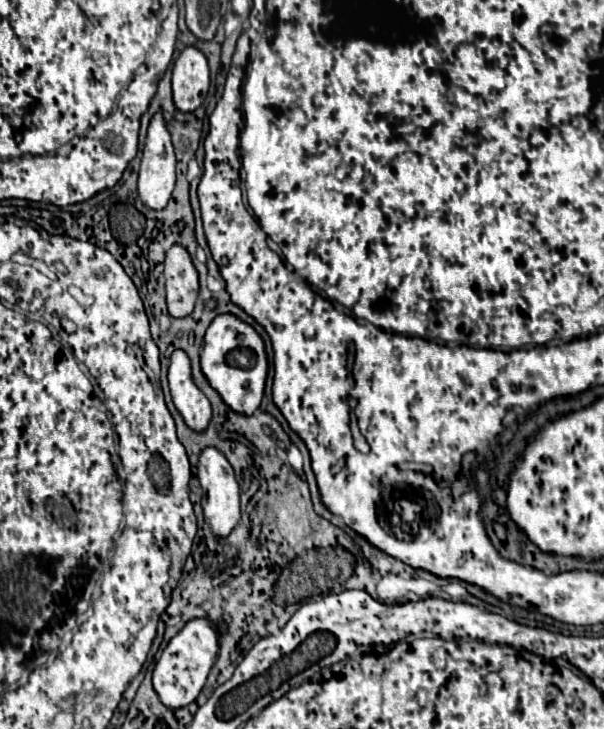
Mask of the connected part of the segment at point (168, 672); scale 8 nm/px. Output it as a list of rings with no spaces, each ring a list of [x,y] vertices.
[[[193,619],[169,641],[153,671],[153,687],[165,707],[181,709],[199,697],[217,655],[217,639],[217,631],[207,619]]]

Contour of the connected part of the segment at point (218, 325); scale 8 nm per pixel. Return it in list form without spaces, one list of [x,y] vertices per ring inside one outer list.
[[[217,315],[205,333],[201,371],[231,411],[253,415],[261,405],[267,379],[267,355],[263,339],[251,325],[243,323],[235,315]]]

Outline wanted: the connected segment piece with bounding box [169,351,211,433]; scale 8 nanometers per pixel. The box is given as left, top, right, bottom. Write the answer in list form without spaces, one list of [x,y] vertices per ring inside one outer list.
[[[175,351],[169,365],[171,397],[191,431],[203,433],[211,421],[209,399],[195,387],[191,379],[191,365],[185,351]]]

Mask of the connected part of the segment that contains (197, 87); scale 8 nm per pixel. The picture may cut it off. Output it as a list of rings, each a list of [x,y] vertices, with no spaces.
[[[185,47],[173,65],[173,101],[181,113],[195,111],[207,97],[209,65],[195,47]]]

